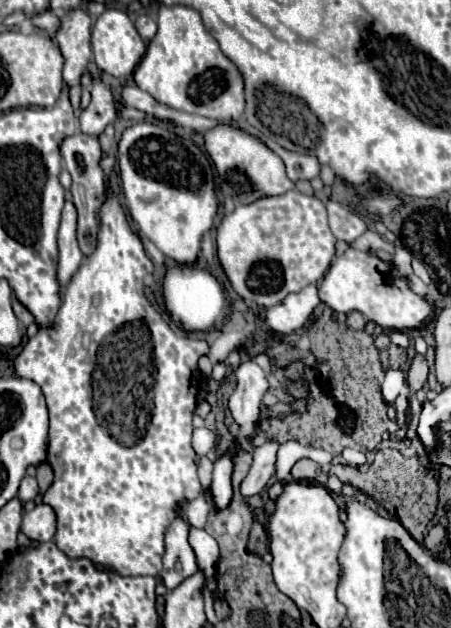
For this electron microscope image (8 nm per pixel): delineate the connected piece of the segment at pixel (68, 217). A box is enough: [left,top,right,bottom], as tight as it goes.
[57,201,83,287]

